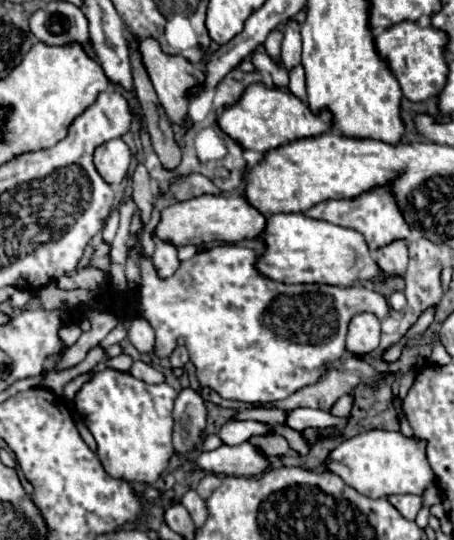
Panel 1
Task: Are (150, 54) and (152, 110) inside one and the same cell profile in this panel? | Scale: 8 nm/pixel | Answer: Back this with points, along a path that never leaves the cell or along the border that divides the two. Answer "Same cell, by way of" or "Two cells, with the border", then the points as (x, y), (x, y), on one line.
Two cells, with the border (137, 39), (140, 62), (143, 64), (144, 70), (147, 72), (152, 86), (155, 88), (157, 97), (172, 123)

